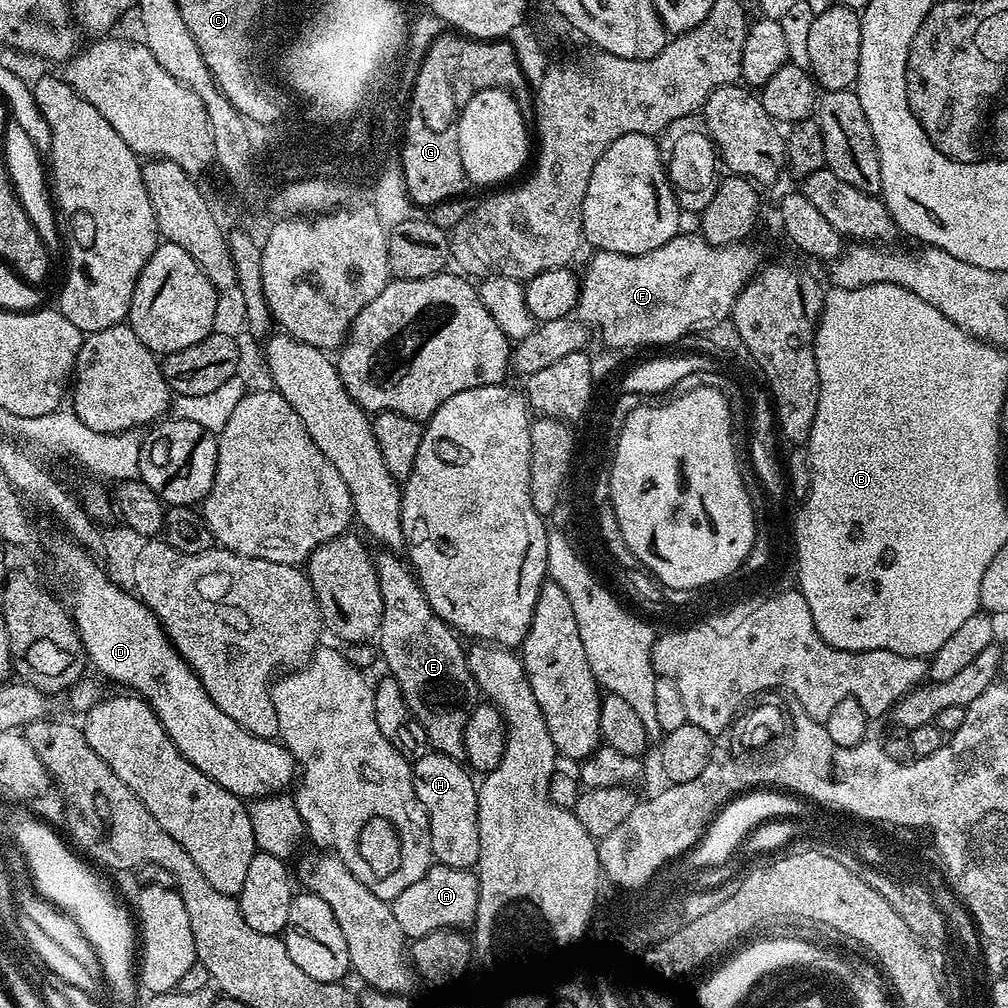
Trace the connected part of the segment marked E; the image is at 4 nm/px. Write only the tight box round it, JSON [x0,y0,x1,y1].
[374,550,478,761]

